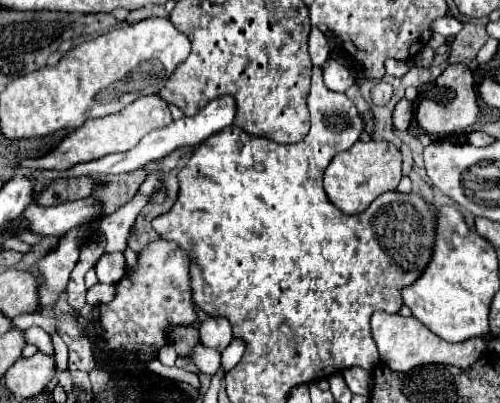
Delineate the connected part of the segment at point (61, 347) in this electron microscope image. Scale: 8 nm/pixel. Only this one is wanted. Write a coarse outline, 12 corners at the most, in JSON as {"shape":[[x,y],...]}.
{"shape":[[58,332],[50,334],[56,350],[56,366],[68,366],[68,348]]}

